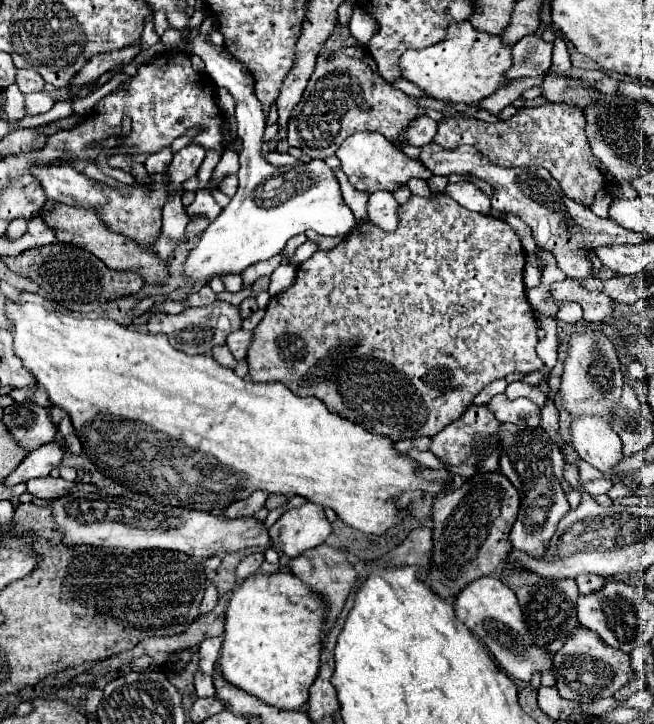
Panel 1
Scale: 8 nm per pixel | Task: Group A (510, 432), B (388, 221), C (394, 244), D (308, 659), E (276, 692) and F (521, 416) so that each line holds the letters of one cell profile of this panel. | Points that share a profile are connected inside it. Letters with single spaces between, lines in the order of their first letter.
A
B
C
D E
F

